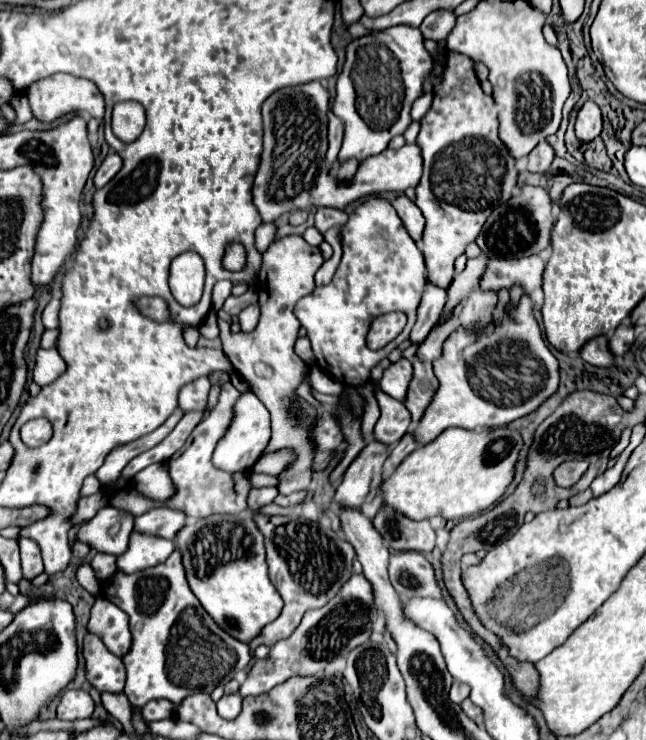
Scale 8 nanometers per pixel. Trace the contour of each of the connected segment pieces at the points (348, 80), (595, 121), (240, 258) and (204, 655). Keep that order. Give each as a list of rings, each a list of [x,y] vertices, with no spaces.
[[[392,26],[358,38],[346,48],[346,64],[336,82],[332,112],[344,122],[344,144],[338,162],[356,158],[360,164],[368,156],[386,150],[388,142],[404,134],[412,124],[412,102],[424,94],[424,82],[432,72],[432,56],[424,48],[418,28]]]
[[[588,100],[576,118],[576,136],[582,142],[592,142],[598,134],[602,132],[602,114],[598,104],[594,104],[592,100]]]
[[[230,242],[222,256],[222,266],[232,272],[232,268],[244,268],[246,266],[246,248],[240,242]]]
[[[174,550],[170,558],[158,566],[132,574],[120,570],[114,572],[114,576],[100,582],[100,596],[114,602],[130,618],[132,646],[128,654],[122,656],[122,662],[126,666],[124,692],[134,708],[142,708],[146,702],[160,698],[166,698],[178,706],[186,696],[192,696],[196,692],[210,694],[216,686],[226,686],[236,676],[236,672],[244,670],[252,660],[248,644],[224,634],[224,630],[218,628],[218,624],[204,612],[204,608],[200,608],[200,602],[192,596],[184,576],[180,550]]]

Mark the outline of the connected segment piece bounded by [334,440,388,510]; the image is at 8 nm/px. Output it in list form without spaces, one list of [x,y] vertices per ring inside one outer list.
[[[374,440],[348,466],[334,494],[338,508],[360,510],[364,502],[372,502],[382,486],[382,464],[388,458],[388,446]]]

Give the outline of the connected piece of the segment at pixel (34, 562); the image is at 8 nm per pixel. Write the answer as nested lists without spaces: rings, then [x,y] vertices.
[[[20,538],[20,556],[22,556],[22,572],[26,580],[36,578],[38,574],[44,572],[44,562],[42,562],[42,552],[38,544],[32,538]]]

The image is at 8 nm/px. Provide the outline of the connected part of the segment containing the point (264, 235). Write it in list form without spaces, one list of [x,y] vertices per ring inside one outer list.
[[[262,222],[258,226],[258,230],[256,230],[256,246],[260,248],[260,252],[264,252],[270,246],[270,242],[274,242],[276,230],[278,228],[276,228],[274,222]]]

